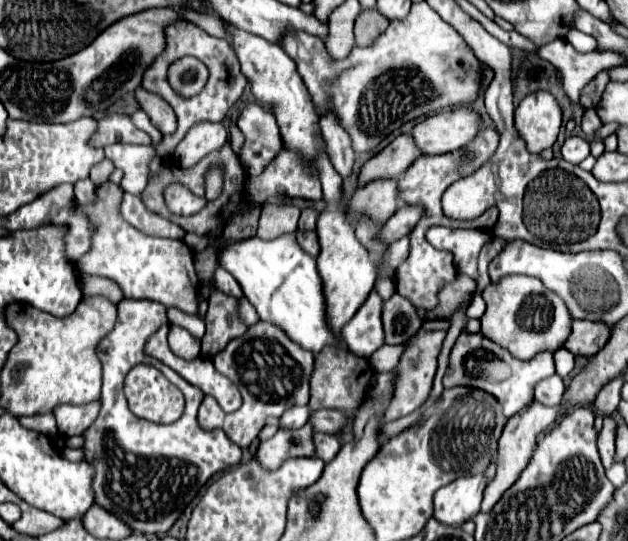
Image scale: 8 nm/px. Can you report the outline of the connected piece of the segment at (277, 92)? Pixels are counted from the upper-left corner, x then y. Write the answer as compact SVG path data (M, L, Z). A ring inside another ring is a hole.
M222 19L222 23L224 23L224 29L226 29L226 33L228 35L232 35L232 45L234 45L234 51L236 51L236 57L238 57L238 61L240 61L240 65L242 65L242 73L248 77L248 81L252 83L252 93L254 93L254 97L258 99L258 101L262 101L262 103L268 103L268 105L272 105L274 107L274 115L276 115L276 121L278 121L278 127L280 127L280 133L282 133L282 141L286 143L286 147L290 147L290 149L296 149L310 165L312 165L312 169L314 169L314 159L316 159L316 151L320 149L320 147L324 147L324 139L322 139L322 135L320 135L320 125L318 125L318 115L316 115L316 107L314 107L314 103L312 103L312 99L310 99L310 93L308 93L308 89L306 89L306 85L304 85L304 81L302 81L302 77L298 75L298 71L296 71L296 63L286 55L286 51L280 47L280 45L276 45L276 43L266 43L266 39L258 39L258 35L250 35L248 31L238 31L238 27L234 27L232 23L226 23L224 19Z

